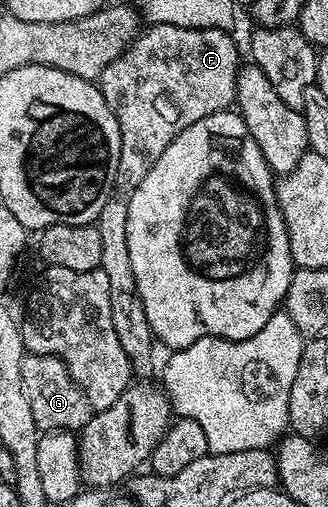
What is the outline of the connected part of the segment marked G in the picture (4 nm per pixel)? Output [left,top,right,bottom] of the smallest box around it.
[21,352,93,434]

